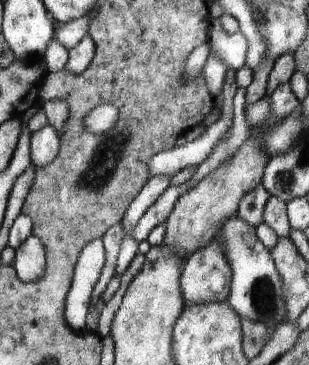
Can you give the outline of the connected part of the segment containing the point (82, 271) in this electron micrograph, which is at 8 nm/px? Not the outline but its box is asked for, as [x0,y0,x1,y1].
[64,238,105,332]

